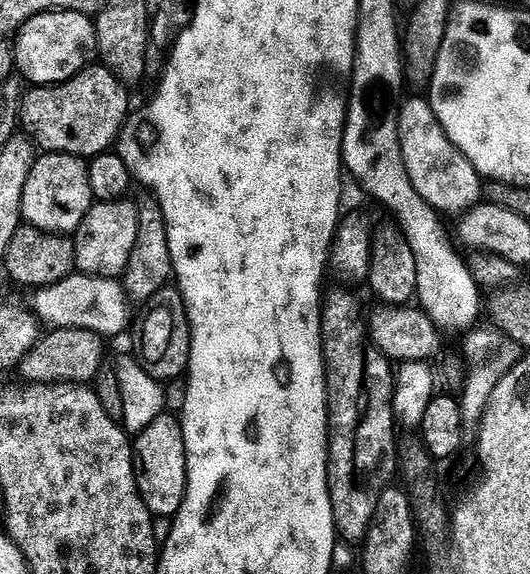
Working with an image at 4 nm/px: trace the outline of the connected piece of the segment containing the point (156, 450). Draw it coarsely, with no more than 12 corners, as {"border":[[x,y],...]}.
{"border":[[177,416],[132,445],[138,490],[155,518],[173,519],[186,494]]}

